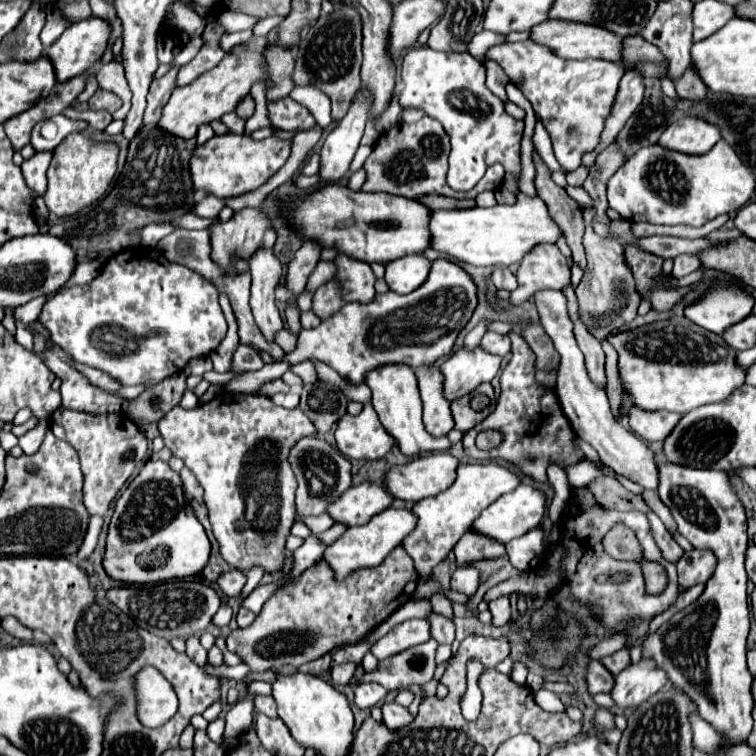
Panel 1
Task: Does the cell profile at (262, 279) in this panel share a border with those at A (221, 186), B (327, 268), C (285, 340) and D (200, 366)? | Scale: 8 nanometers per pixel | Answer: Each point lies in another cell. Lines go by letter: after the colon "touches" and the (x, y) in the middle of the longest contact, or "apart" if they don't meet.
A: apart
B: apart
C: touches (276, 332)
D: apart

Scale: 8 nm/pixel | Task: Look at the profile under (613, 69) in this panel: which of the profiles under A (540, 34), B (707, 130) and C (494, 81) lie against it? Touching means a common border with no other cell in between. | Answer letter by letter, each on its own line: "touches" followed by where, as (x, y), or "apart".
A: touches (570, 58)
B: apart
C: touches (500, 66)

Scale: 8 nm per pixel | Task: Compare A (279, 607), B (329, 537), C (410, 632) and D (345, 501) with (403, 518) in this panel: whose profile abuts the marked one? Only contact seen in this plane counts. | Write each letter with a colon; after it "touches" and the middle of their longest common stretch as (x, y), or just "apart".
A: touches (358, 568)
B: touches (338, 538)
C: apart
D: touches (370, 519)

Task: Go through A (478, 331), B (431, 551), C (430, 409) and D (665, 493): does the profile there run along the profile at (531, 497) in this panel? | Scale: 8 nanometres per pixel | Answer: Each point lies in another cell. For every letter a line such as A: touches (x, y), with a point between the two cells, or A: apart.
A: apart
B: touches (492, 503)
C: apart
D: apart

